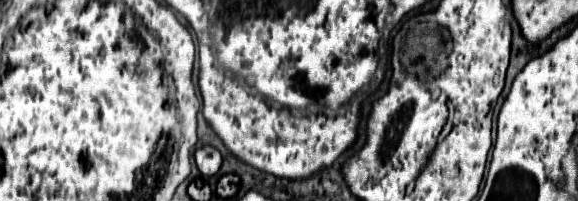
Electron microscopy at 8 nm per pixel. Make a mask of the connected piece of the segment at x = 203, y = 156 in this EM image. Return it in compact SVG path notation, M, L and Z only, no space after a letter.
M200 147L196 149L194 153L194 159L196 159L196 165L198 165L198 171L206 177L210 175L216 175L220 165L222 165L222 155L218 149L214 147Z

